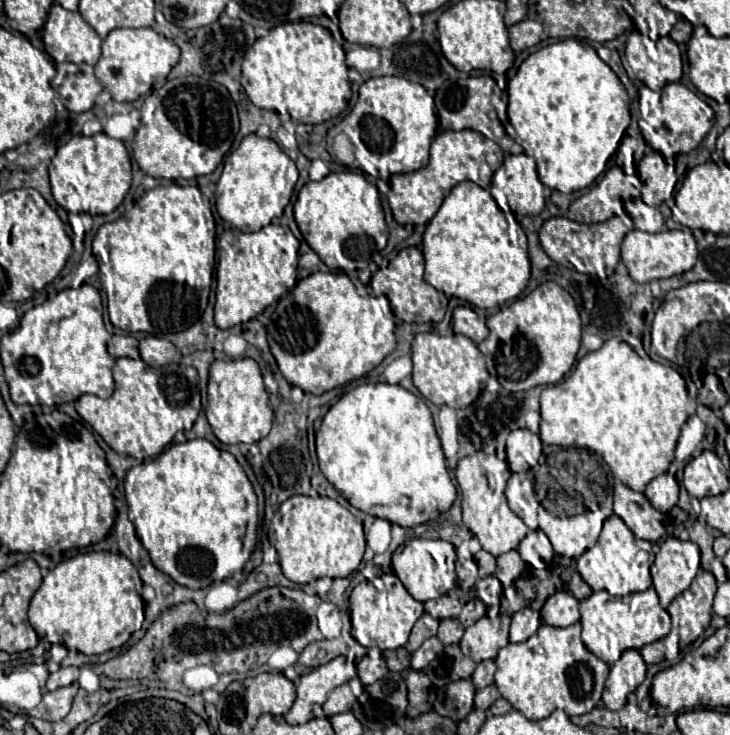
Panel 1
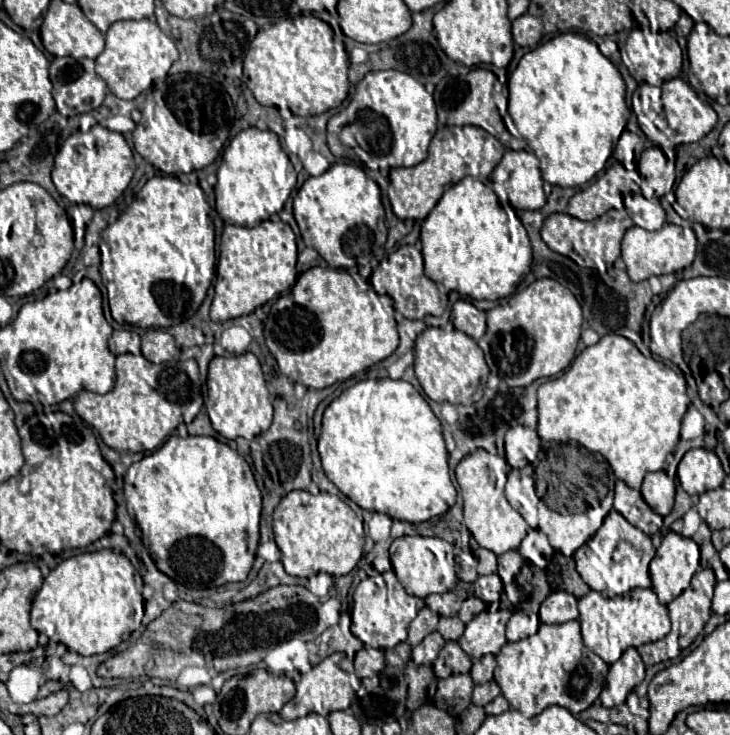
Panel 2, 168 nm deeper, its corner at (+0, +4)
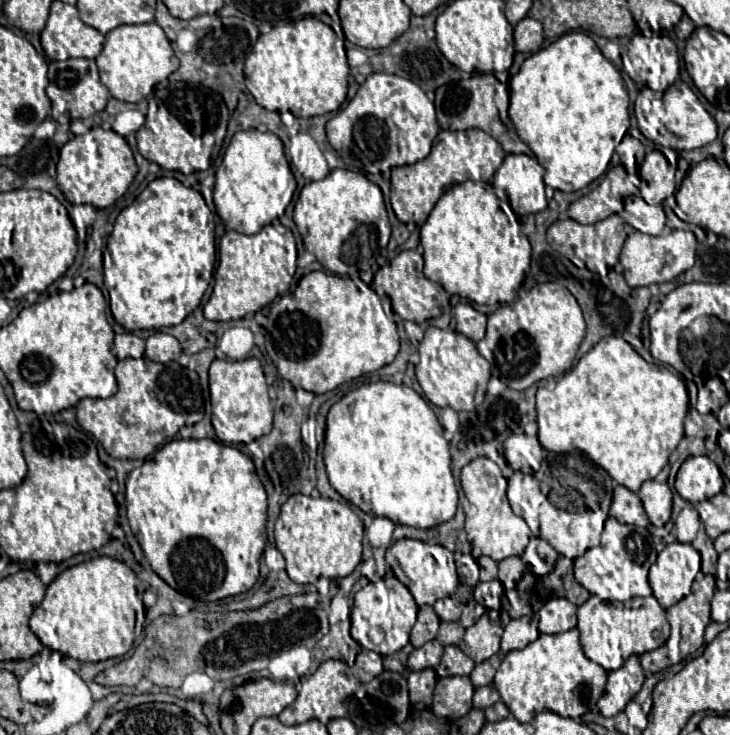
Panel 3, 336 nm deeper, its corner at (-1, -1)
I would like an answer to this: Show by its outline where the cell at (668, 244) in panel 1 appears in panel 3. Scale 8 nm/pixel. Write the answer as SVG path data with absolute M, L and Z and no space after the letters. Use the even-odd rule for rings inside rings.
M634 231L620 253L620 263L624 267L624 277L630 287L644 287L652 283L666 283L688 271L696 259L696 237L692 231L672 231L668 235L652 237Z

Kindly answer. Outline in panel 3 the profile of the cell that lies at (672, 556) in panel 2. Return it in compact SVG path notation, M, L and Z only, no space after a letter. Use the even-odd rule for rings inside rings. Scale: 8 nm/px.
M670 543L650 567L650 587L658 603L668 609L690 593L696 573L701 571L700 553L688 543Z

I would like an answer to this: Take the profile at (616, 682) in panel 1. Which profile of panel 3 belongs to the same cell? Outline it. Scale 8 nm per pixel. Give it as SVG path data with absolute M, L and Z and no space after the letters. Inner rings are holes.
M632 655L620 669L608 673L608 683L606 683L606 693L598 701L598 709L604 717L614 717L624 707L628 701L640 691L644 683L644 671L640 667L638 655Z

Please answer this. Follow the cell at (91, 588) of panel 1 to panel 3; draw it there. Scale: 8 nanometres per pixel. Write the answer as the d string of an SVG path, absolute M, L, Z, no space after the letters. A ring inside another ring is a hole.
M112 557L90 559L66 569L48 585L44 601L30 617L30 629L42 641L42 645L78 661L106 661L112 657L122 657L130 651L134 640L144 629L146 609L140 589L143 590L142 583L126 563Z

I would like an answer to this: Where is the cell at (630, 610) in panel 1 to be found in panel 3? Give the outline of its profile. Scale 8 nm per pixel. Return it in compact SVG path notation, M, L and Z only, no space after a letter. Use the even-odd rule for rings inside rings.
M592 595L578 607L578 631L586 657L602 665L606 671L614 671L620 669L630 655L642 655L646 651L662 647L670 635L670 625L666 619L666 611L654 597L636 597L616 607Z

